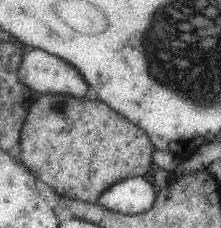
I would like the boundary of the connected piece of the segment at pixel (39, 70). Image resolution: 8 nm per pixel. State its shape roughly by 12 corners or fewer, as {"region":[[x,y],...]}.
{"region":[[39,49],[16,74],[40,94],[83,97],[75,67]]}

